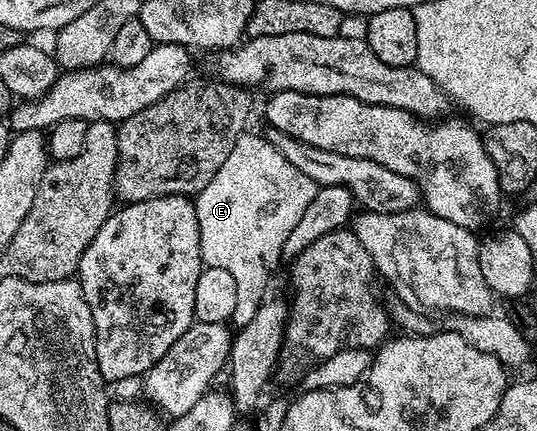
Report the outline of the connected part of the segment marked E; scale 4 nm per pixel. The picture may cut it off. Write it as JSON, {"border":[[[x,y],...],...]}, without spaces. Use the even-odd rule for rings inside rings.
{"border":[[[245,132],[238,136],[234,149],[218,172],[214,172],[214,180],[202,188],[202,192],[195,195],[196,215],[200,229],[200,260],[205,267],[222,268],[230,272],[235,279],[237,293],[237,307],[230,319],[233,327],[239,328],[250,324],[258,312],[261,302],[265,301],[268,290],[268,281],[272,278],[272,269],[282,262],[286,236],[298,228],[298,220],[306,213],[310,200],[314,200],[318,187],[310,176],[298,172],[274,144],[270,144],[267,137],[260,138],[253,132]]]}

